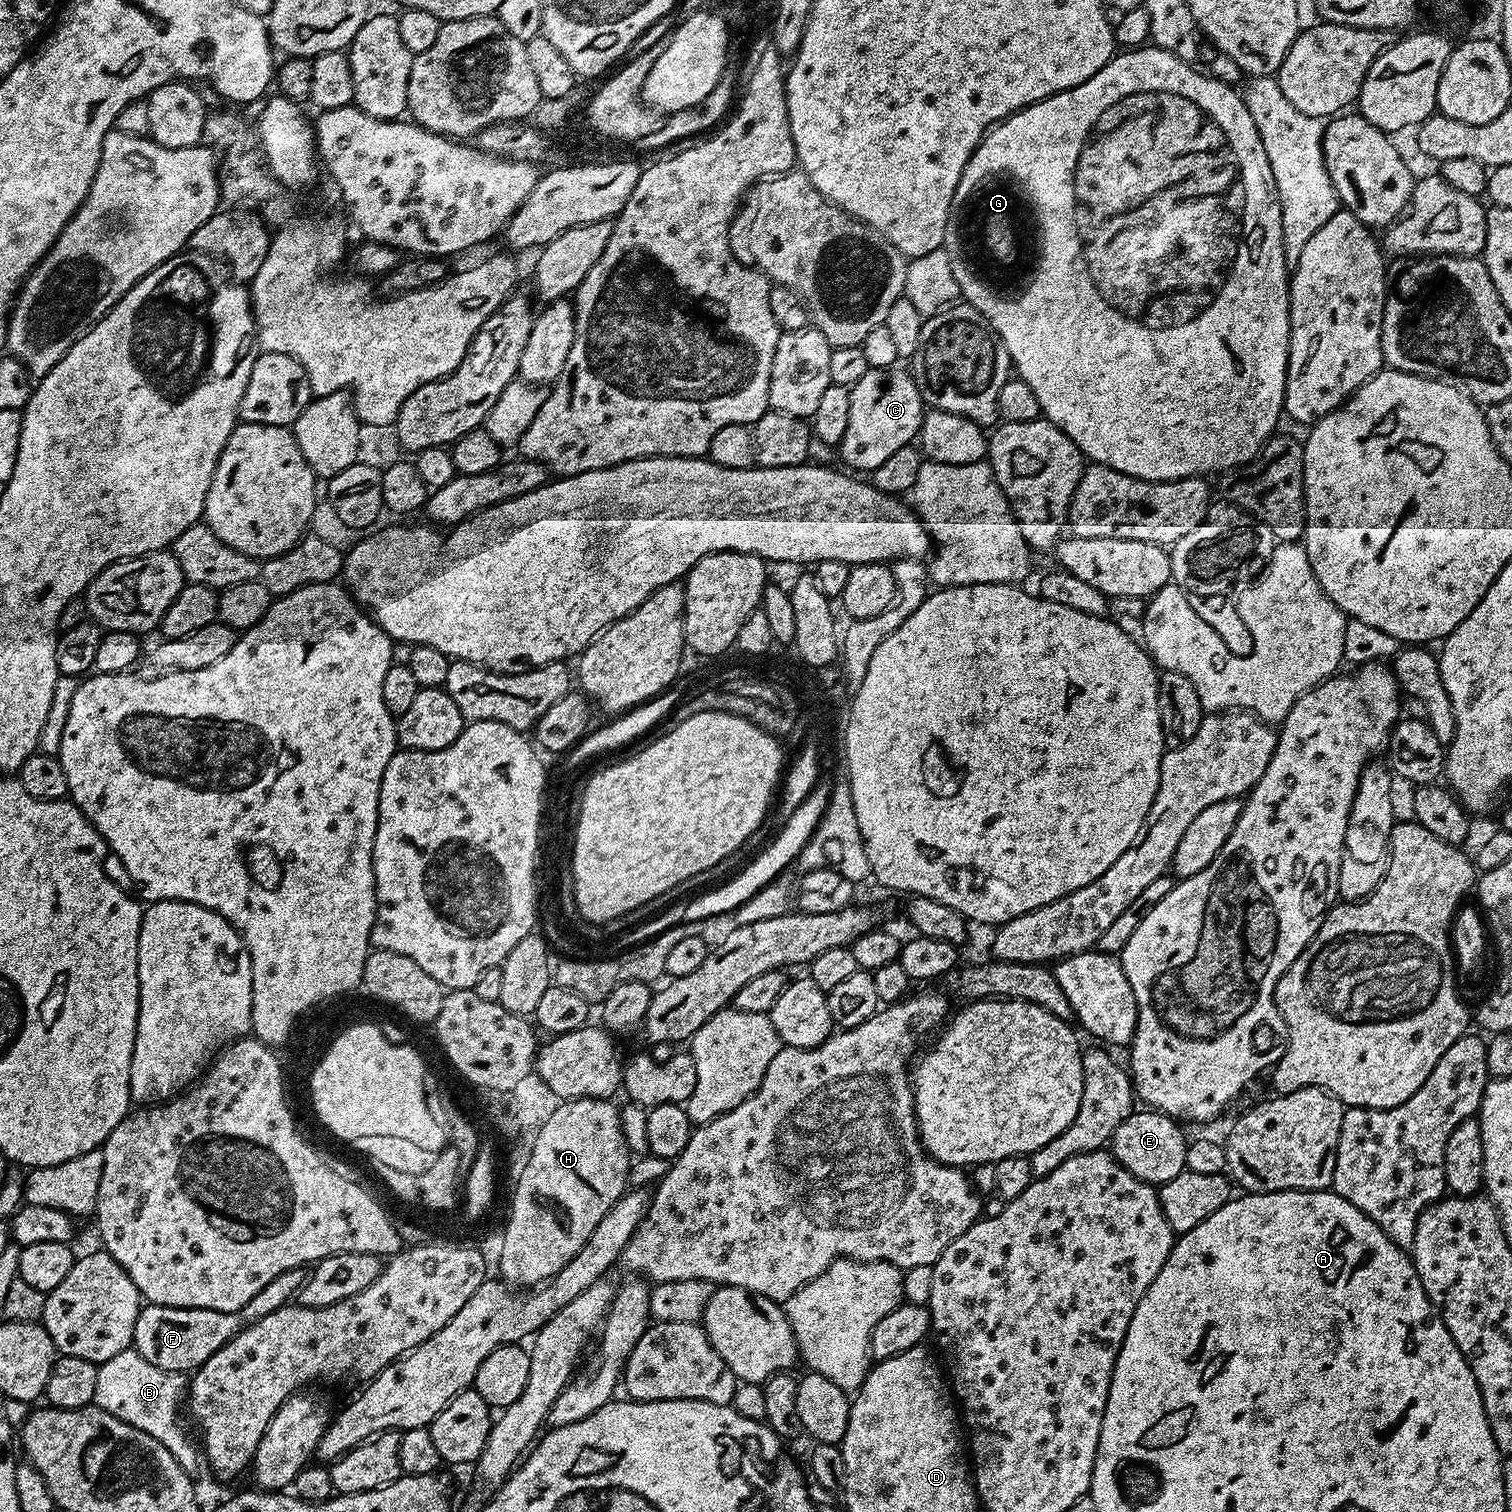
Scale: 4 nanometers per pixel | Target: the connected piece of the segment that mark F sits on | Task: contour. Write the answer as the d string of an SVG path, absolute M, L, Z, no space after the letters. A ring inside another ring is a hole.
M145 1303L134 1326L132 1343L136 1352L150 1362L150 1366L158 1366L158 1370L167 1372L191 1374L240 1333L242 1324L238 1319L237 1313L209 1308L175 1308Z

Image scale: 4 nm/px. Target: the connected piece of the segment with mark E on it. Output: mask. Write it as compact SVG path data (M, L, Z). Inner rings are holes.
M1155 1110L1143 1111L1133 1111L1132 1116L1126 1118L1126 1122L1122 1122L1122 1126L1118 1126L1118 1130L1114 1130L1110 1141L1110 1151L1123 1168L1130 1170L1130 1174L1134 1174L1134 1178L1153 1186L1159 1186L1170 1182L1170 1178L1178 1178L1178 1174L1185 1171L1188 1140L1186 1135L1184 1136L1183 1130L1179 1128L1180 1124L1173 1117L1165 1116L1163 1112Z

